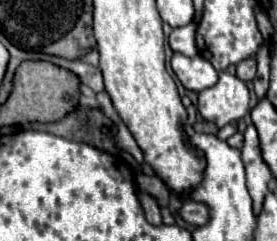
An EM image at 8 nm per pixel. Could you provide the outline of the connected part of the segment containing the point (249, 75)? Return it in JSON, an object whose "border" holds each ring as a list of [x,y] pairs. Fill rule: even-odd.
{"border":[[[253,58],[249,60],[243,60],[241,64],[237,64],[237,76],[243,80],[243,82],[249,82],[255,78],[255,72],[257,72],[257,64]]]}

